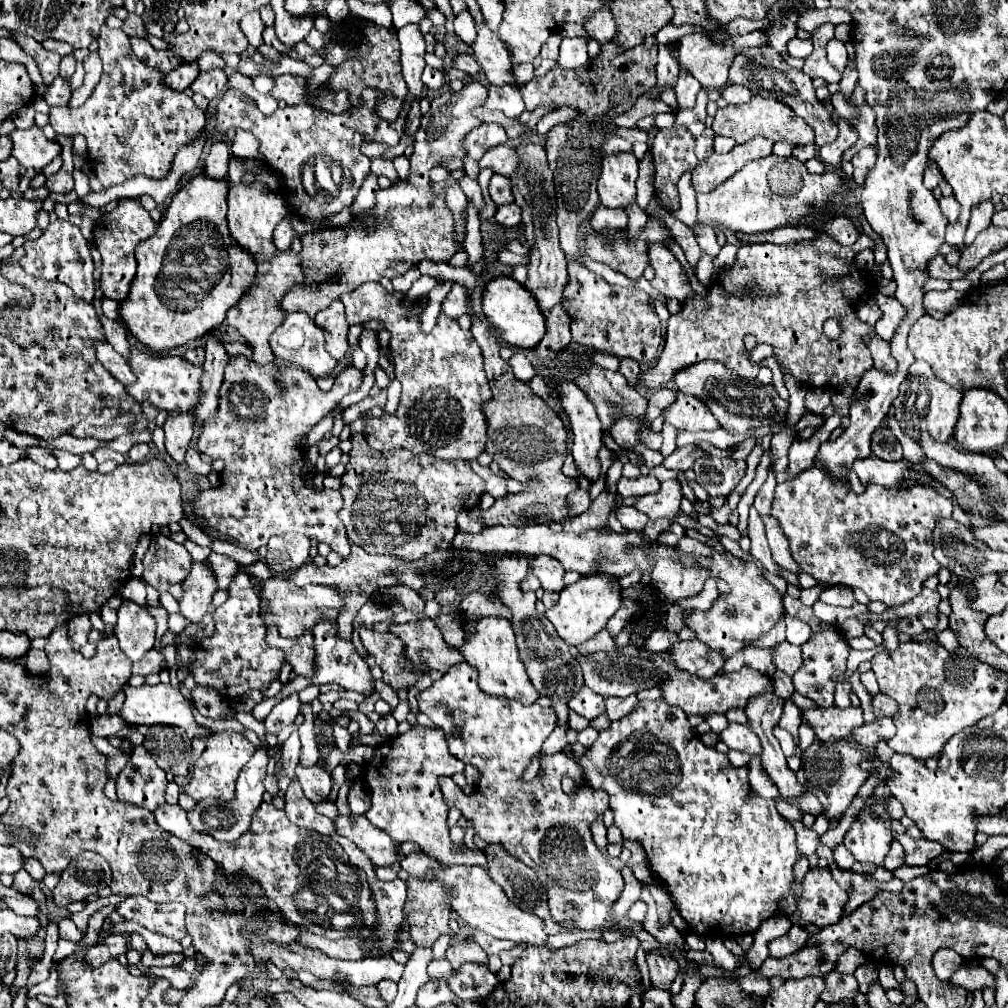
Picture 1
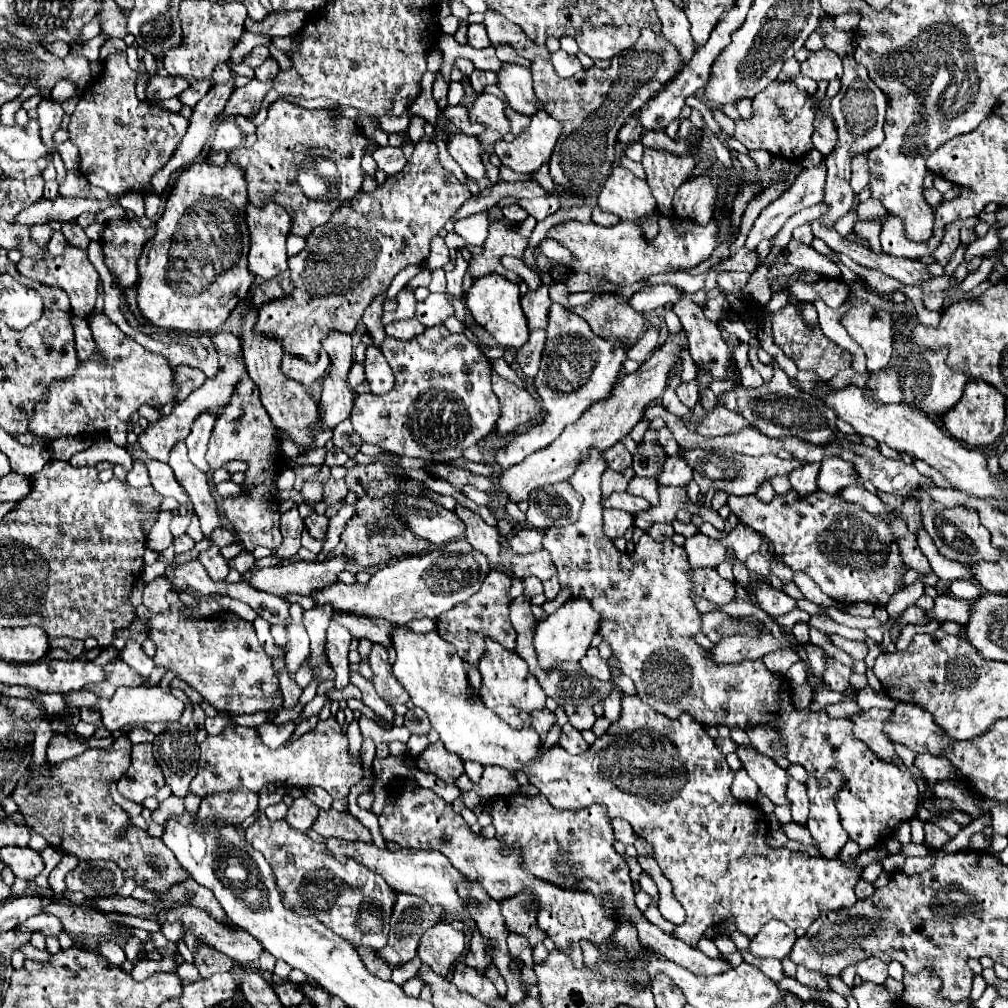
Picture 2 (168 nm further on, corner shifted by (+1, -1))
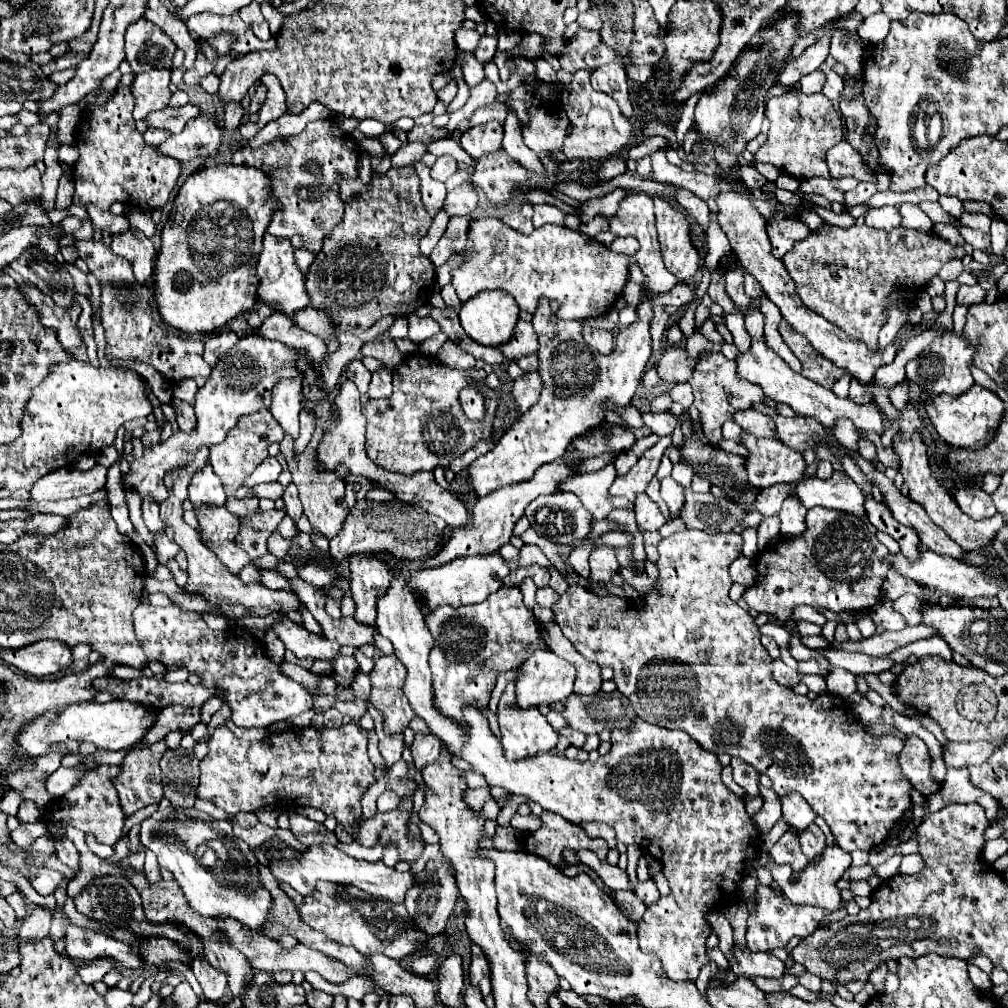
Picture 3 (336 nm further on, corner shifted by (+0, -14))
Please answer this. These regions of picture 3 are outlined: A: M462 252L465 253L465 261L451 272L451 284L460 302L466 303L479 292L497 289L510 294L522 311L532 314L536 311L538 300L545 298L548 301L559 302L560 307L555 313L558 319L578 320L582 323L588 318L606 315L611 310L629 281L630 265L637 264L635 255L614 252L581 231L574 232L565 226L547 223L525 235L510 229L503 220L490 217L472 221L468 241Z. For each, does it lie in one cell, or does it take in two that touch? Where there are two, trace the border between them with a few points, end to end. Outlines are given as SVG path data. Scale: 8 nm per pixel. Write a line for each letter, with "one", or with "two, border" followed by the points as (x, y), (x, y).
A: one

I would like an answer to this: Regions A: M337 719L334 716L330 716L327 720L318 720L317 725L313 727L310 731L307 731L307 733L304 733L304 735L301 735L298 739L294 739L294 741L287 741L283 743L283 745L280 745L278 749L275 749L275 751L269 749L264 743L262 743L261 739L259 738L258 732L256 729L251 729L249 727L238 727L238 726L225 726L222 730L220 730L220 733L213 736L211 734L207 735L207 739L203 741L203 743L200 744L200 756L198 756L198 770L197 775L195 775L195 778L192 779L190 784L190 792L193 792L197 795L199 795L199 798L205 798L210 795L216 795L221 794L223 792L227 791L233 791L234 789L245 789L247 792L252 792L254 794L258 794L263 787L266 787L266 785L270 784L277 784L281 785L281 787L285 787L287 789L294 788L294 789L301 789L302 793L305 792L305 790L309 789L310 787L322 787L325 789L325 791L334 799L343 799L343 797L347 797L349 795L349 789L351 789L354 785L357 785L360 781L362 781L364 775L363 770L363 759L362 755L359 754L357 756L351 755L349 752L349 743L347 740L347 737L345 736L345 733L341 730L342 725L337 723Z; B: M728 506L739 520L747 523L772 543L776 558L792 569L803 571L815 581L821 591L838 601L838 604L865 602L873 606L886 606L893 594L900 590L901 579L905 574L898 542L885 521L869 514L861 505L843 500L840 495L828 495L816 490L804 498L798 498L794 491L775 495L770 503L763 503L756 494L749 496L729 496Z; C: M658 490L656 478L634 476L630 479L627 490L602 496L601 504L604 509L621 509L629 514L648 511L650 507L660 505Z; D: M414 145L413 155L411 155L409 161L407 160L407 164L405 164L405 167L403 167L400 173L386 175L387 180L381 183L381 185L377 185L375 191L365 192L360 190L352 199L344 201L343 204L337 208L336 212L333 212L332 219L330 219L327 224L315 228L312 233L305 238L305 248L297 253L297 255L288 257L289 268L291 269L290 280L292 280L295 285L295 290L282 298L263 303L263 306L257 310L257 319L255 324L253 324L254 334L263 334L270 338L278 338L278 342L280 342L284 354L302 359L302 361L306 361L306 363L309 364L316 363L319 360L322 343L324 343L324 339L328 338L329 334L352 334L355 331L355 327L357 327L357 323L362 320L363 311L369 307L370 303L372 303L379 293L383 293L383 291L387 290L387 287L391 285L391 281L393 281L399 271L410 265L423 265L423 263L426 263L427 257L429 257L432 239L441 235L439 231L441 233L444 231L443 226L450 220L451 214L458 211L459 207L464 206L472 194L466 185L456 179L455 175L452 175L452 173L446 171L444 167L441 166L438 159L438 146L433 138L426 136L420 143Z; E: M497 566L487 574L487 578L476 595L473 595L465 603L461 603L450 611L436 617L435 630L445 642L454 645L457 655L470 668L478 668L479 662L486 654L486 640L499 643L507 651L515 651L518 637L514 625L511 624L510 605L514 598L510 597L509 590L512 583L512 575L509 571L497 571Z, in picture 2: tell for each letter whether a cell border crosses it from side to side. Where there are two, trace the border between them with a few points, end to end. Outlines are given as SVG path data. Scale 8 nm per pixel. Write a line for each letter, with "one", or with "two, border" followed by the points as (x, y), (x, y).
A: one
B: one
C: two, border (626, 490), (637, 497), (642, 497), (650, 506)
D: one
E: one

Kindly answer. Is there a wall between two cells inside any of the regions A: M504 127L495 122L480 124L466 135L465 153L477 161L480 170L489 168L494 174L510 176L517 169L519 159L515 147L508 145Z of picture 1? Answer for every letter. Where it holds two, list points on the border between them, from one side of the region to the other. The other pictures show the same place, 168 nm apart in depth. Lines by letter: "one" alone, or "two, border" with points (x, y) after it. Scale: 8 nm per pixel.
A: two, border (507, 143), (490, 147), (476, 160)

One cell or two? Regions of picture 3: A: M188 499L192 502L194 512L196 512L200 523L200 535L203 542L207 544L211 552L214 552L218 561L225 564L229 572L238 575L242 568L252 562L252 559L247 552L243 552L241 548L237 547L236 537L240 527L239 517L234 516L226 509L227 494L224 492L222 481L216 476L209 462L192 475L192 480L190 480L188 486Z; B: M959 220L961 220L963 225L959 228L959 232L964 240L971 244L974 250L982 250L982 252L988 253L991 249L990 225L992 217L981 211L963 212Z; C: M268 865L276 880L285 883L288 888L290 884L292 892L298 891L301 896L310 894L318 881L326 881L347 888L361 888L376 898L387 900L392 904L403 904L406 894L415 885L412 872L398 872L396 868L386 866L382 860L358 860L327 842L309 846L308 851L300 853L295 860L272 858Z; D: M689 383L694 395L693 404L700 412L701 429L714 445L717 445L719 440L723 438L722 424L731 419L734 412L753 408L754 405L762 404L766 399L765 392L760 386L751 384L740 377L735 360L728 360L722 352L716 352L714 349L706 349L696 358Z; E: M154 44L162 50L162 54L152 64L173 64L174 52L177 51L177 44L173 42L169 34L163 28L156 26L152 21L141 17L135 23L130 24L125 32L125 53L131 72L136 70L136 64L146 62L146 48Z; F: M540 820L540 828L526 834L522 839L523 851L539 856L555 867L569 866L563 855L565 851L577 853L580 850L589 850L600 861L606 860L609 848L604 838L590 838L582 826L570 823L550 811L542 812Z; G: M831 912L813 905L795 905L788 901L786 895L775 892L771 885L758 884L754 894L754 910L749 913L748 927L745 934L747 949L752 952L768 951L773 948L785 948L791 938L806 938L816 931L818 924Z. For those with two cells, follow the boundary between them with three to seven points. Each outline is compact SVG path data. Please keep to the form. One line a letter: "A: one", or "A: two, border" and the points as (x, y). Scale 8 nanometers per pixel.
A: two, border (224, 505), (203, 505), (194, 508)
B: two, border (963, 226), (966, 225), (989, 233)
C: one
D: one
E: one
F: one
G: one

